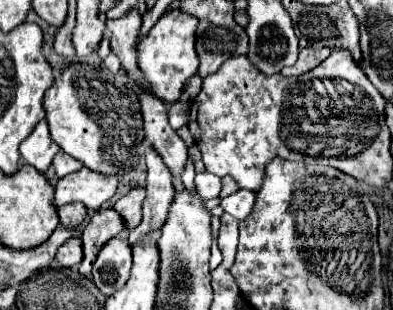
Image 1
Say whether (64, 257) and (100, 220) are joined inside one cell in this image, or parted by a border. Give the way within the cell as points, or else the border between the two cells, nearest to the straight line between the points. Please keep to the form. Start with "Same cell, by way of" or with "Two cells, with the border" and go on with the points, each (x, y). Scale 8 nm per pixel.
Two cells, with the border (77, 268), (81, 264), (81, 261), (83, 260), (83, 248), (81, 238)

